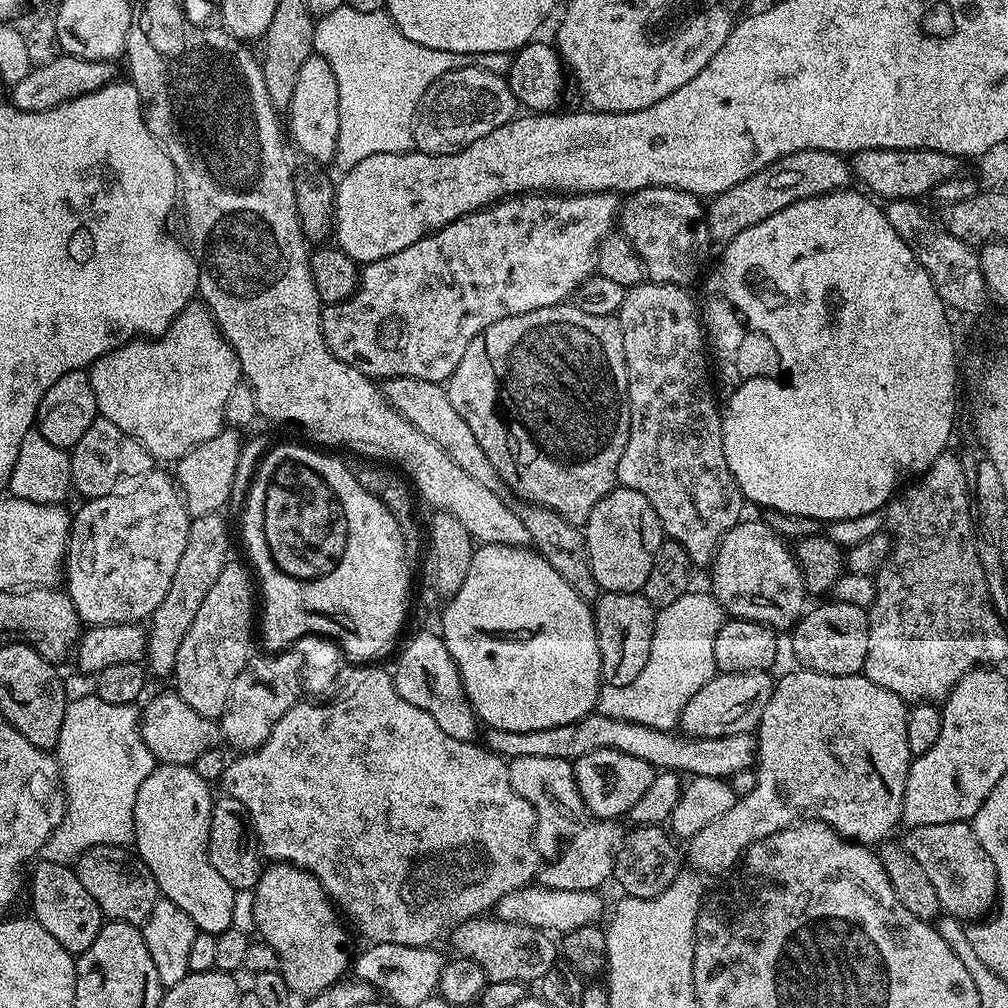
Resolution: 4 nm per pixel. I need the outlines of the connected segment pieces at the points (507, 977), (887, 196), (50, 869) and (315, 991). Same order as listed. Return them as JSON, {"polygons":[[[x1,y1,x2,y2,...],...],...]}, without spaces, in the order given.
{"polygons":[[[495,918,462,922,452,929,451,940,456,947,455,955,474,962,484,971,485,981,493,984,518,982,528,986,531,985,531,980,543,981,543,976,555,966,556,958,558,960,557,941,547,931]],[[864,148,851,157,852,175,861,180,873,197,881,201,914,200,927,197,943,180,950,180,961,171,957,157,925,148]],[[41,859,36,866,32,872,31,915,42,927,50,930,50,934,54,934,58,942,62,942,67,952,84,952,94,942,94,938,98,938,102,927,102,913,98,902,94,902,94,898,90,898,86,891,86,886,78,882,75,867,46,859]],[[272,862,261,871,260,881,254,889,254,920,259,939,264,940,274,950,280,959,280,970,290,990,297,997,311,998,326,991,349,971,350,956,348,960,348,932,344,929,345,921,338,915,338,909,330,897,324,893,323,886,306,870,295,868,293,864]]]}

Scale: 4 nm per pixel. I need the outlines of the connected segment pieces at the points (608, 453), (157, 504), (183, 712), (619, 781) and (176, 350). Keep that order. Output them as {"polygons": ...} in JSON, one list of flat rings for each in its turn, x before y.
{"polygons":[[[568,302,507,316,472,339,446,387,450,406,474,430,505,489,517,492,521,501,539,504,580,526,596,503,617,487,616,467,630,434,628,371,619,319,582,314]],[[153,470,143,477,139,483,129,488,132,488,129,492,117,490,111,496,93,496,85,499,83,501,84,505,78,510,75,509,72,517,72,534,68,538,68,554,62,576,65,581,68,579,66,591,68,597,72,600,74,610,78,610,81,621,88,626,98,624,134,624,147,621,151,617,152,611,162,602,162,598,166,598,166,594,170,590,170,582,174,582,174,570,178,570,178,561,182,559,182,554,186,550,190,513,175,479,169,473,167,476,164,472]],[[172,690,154,697,142,708,140,733,157,762,189,766,195,765,198,754,206,754,211,748,217,747,222,736,213,717,198,714,198,710,190,710,190,706,186,706,186,702,182,702,182,698]],[[594,750,571,765,580,800,588,807,589,817,598,820,616,820,623,817,650,790,650,782,658,775,657,769,642,758,630,758,618,750]],[[193,302,181,310,163,336,129,340,94,361,87,374,99,415,114,422,118,430,130,434,130,438,138,441,157,461,169,462,181,460,190,450,224,431,226,401,230,398,230,390,242,380,234,350,217,328,212,313,200,302]]]}

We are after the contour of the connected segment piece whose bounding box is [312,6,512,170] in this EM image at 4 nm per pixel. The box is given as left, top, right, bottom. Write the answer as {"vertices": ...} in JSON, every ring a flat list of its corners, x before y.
{"vertices":[[347,6,316,20,312,50,315,55,330,62,330,70,334,70,334,82,338,82,338,142,334,164,340,170,358,166,358,162,362,162,362,158,370,158,370,154,409,151,413,147,412,120,416,116,416,106,422,94,426,94,426,90,434,81,442,78,442,74,459,68,475,67,504,74,512,64,512,56,507,52,487,52,474,57,450,50,430,50,430,46,418,46,418,42,410,42,410,38,398,30,387,11,359,12]]}

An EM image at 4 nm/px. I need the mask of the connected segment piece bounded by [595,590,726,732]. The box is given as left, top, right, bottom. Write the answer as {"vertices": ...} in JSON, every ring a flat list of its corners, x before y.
{"vertices":[[689,590,657,611,646,667,630,686,601,687,595,706,599,715,663,732,679,725,686,702,690,702,690,698,694,698,694,694,698,694,698,690,702,690,718,672,714,662,714,638,726,623,726,613,715,596,704,592]]}

